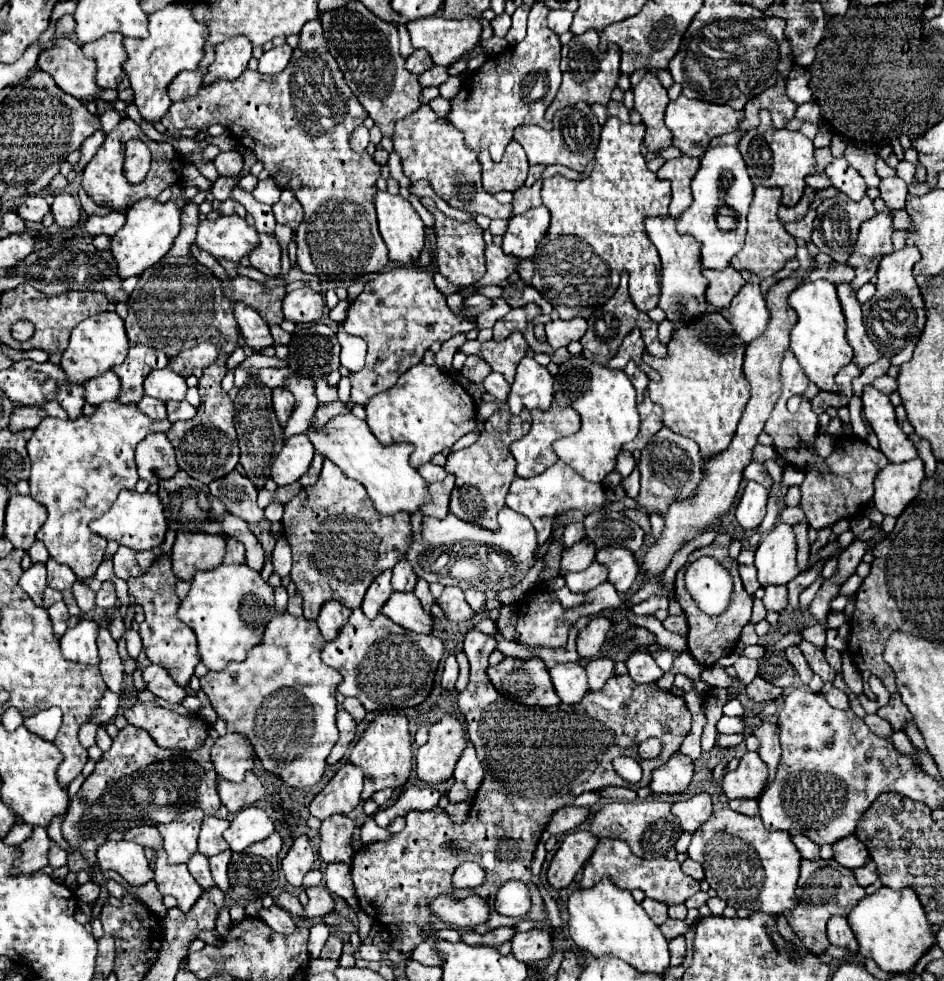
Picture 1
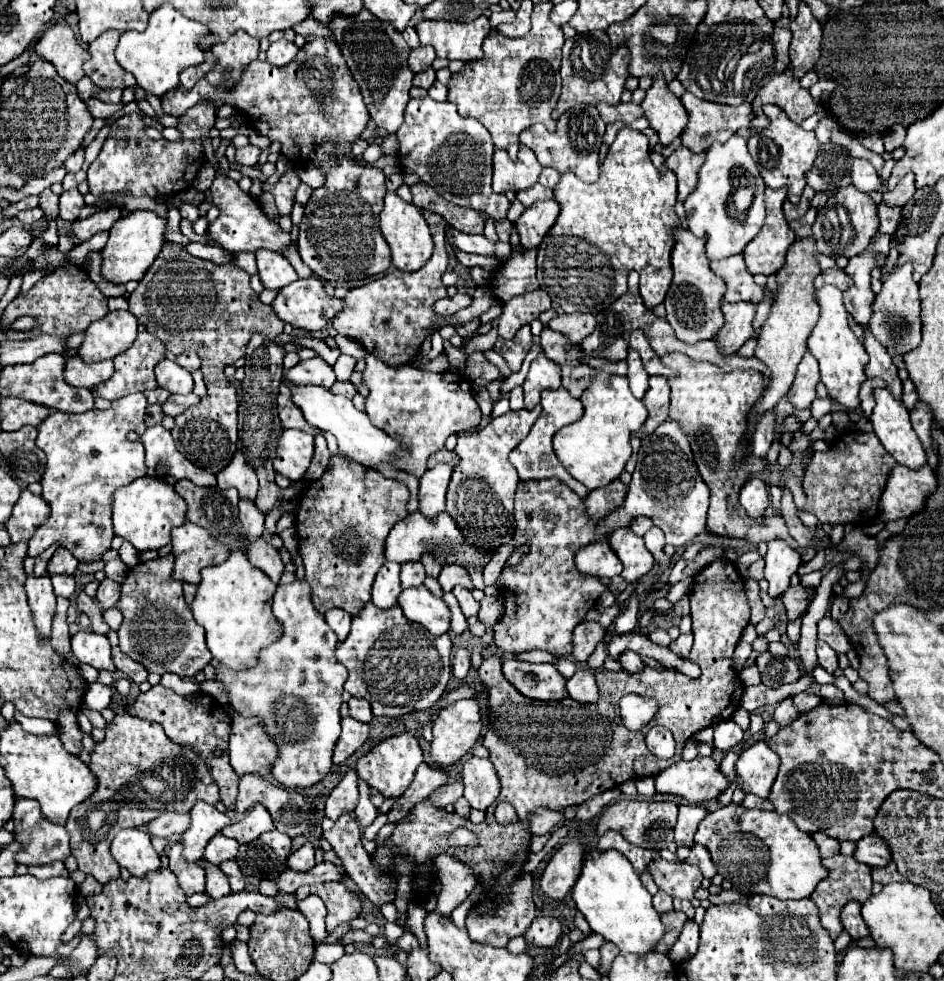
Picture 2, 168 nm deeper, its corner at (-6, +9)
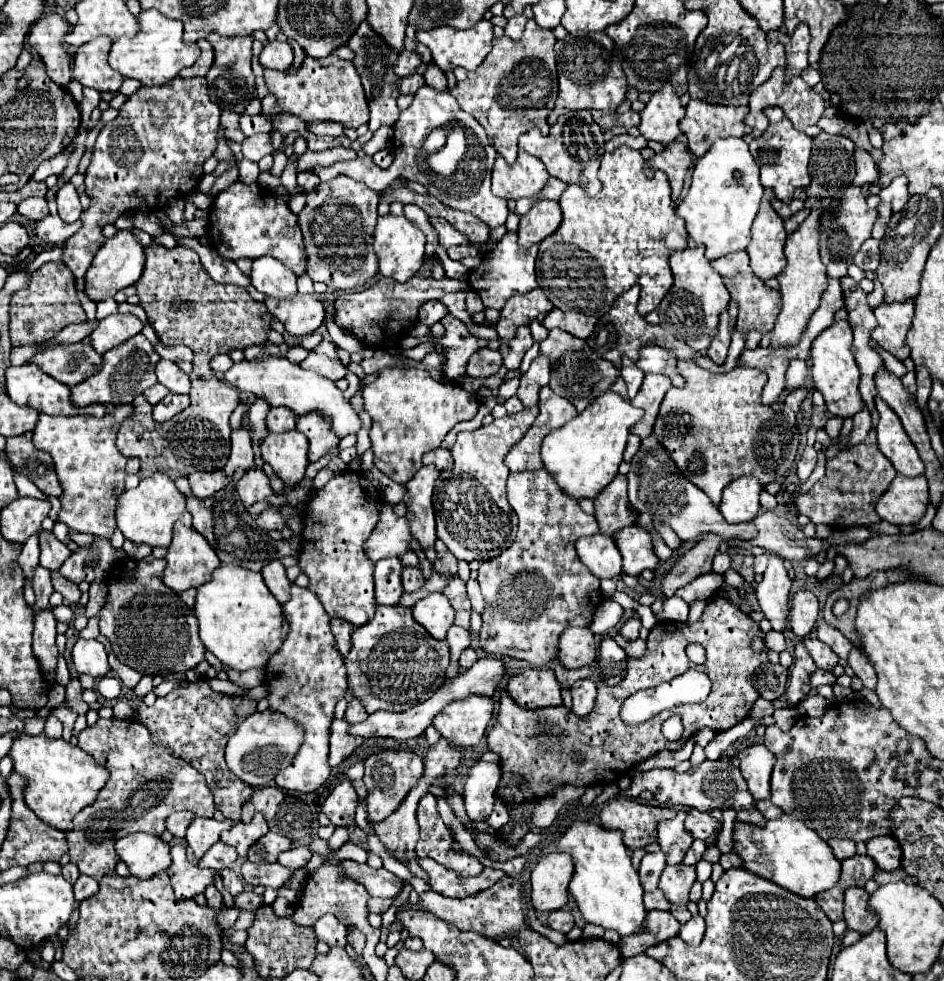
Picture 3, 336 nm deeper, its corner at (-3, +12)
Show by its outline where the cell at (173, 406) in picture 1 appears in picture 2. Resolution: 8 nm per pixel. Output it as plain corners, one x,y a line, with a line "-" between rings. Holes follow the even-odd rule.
188,393
188,395
170,395
170,399
162,405
164,413
170,415
170,417
176,417
180,415
182,411
186,411
188,407
196,405
200,401
200,397
196,397
194,393

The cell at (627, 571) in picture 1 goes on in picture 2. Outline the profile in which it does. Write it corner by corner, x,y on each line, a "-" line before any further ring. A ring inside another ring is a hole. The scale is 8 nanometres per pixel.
630,529
614,531
610,535
608,543
610,543
612,551
618,555
618,559
624,565
622,577
626,581
636,581
652,569
652,565
654,565
652,553
646,549
644,539
634,535

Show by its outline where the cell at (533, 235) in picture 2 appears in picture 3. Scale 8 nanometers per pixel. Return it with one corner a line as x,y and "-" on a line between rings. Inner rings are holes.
535,202
535,206
521,216
519,244
533,246
551,236
561,224
561,208
557,202

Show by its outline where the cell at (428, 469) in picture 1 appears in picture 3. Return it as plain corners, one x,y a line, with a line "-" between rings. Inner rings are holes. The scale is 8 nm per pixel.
437,448
437,450
431,450
423,456
423,464
433,464
437,470
445,470
453,464
453,456
445,448

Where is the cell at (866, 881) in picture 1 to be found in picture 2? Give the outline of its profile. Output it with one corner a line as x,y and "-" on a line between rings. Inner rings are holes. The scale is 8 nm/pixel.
890,861
886,867
874,867
872,869
872,879
874,881
878,881
878,883
882,883
882,885
886,885
886,883
890,883
890,881
902,881
902,875
896,871
896,865

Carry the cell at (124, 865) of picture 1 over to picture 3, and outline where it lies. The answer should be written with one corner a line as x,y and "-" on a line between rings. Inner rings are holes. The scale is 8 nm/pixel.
135,832
129,834
115,844
119,858
129,866
131,876
149,880
157,872
163,872
171,866
169,844
163,842
159,836

